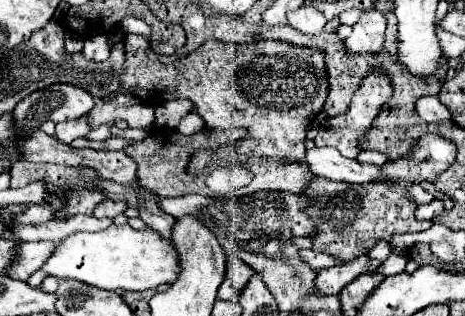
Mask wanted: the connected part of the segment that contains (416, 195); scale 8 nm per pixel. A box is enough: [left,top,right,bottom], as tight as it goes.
[408,186,434,204]

